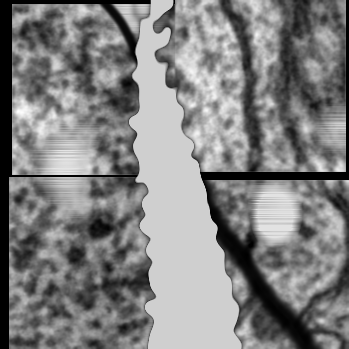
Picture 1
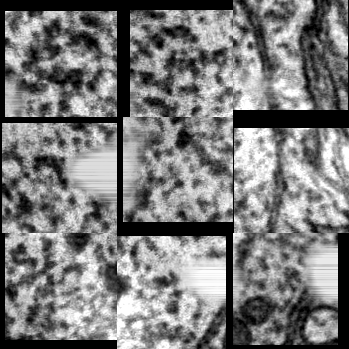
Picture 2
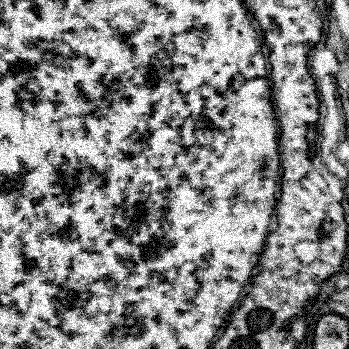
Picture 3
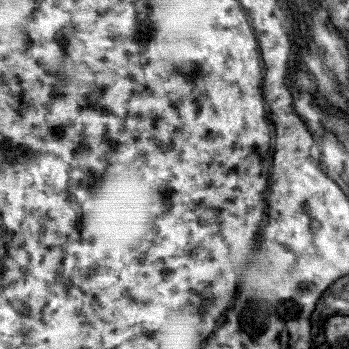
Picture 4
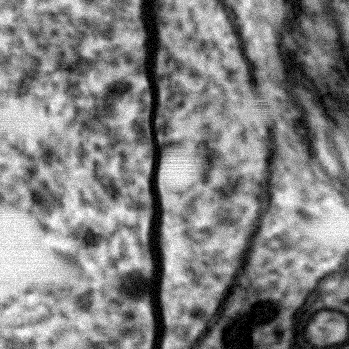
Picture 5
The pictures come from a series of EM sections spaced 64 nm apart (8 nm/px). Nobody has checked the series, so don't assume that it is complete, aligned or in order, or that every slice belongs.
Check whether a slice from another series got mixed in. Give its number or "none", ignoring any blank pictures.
none

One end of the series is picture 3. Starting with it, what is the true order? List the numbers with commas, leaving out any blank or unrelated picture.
3, 2, 5, 1, 4

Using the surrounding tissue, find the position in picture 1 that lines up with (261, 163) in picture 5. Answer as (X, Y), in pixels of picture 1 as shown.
(253, 184)

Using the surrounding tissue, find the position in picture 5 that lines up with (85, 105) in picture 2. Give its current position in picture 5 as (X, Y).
(88, 95)

